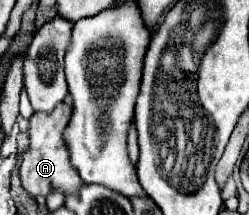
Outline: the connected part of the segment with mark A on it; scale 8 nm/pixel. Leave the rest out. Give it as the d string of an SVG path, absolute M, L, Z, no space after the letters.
M59 103L53 113L33 113L33 117L29 119L31 143L29 143L27 153L23 155L19 177L21 177L23 189L33 199L37 199L39 195L49 197L49 193L53 193L53 191L61 191L65 197L75 195L75 193L79 193L81 185L85 185L83 181L79 181L79 175L69 161L69 149L63 139L63 133L71 121L71 115L73 115L73 109L65 103Z

